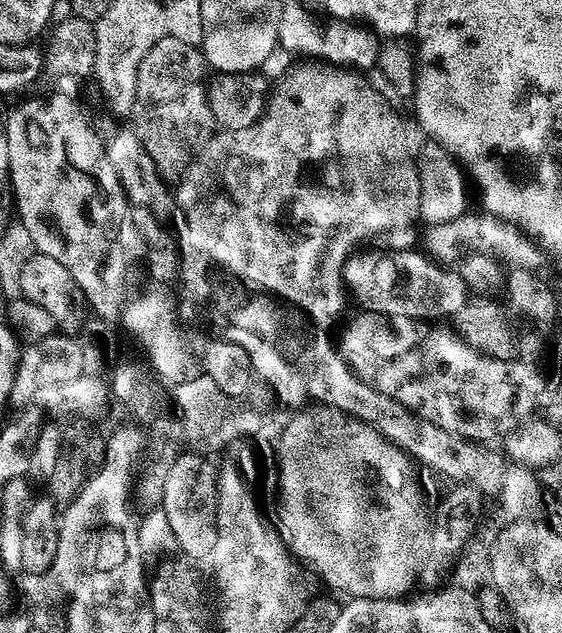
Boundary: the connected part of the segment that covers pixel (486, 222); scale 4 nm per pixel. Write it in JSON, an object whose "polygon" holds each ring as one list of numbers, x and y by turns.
{"polygon":[[465,212,460,218,450,220,448,223,429,225,426,231,428,231,429,251,441,250,442,253,448,254,451,250,464,246,462,248,467,248,469,251,491,255,501,263,508,262,509,267,517,266,533,272,540,270,540,254,542,254,540,243,525,234,515,222,508,222,505,218,497,218,487,212,480,212,480,215]]}

